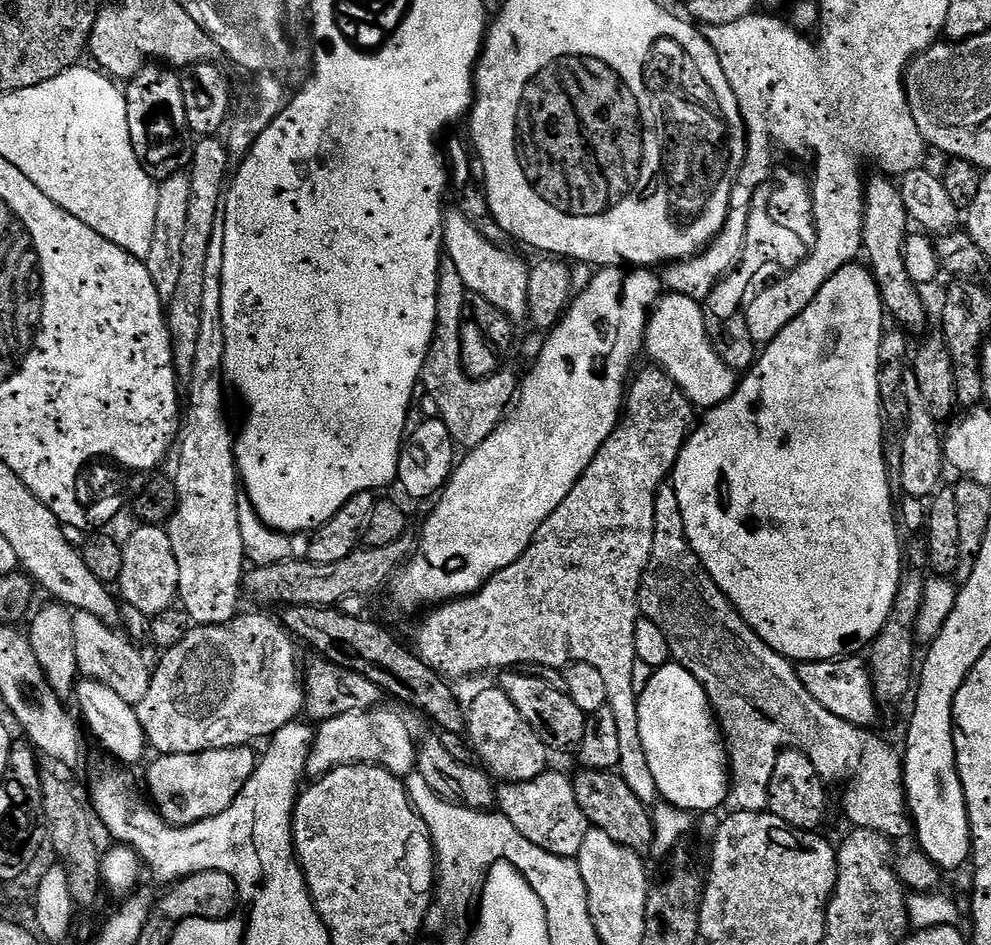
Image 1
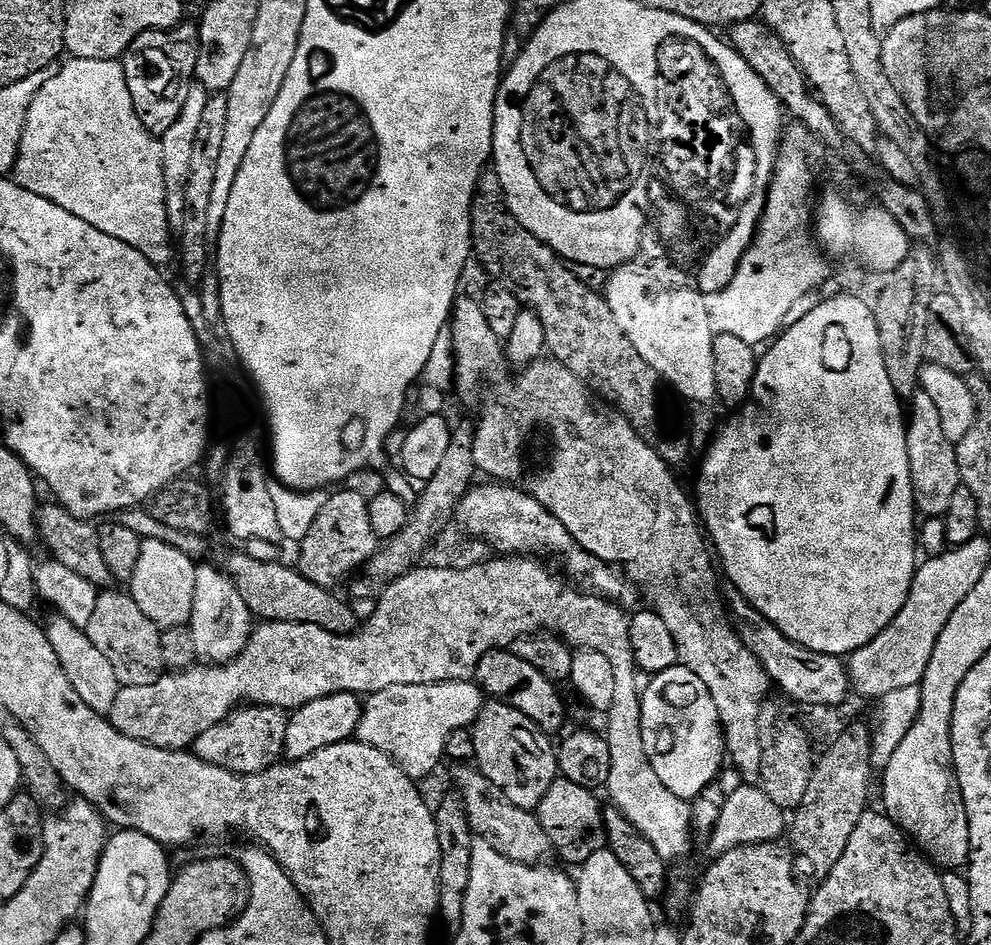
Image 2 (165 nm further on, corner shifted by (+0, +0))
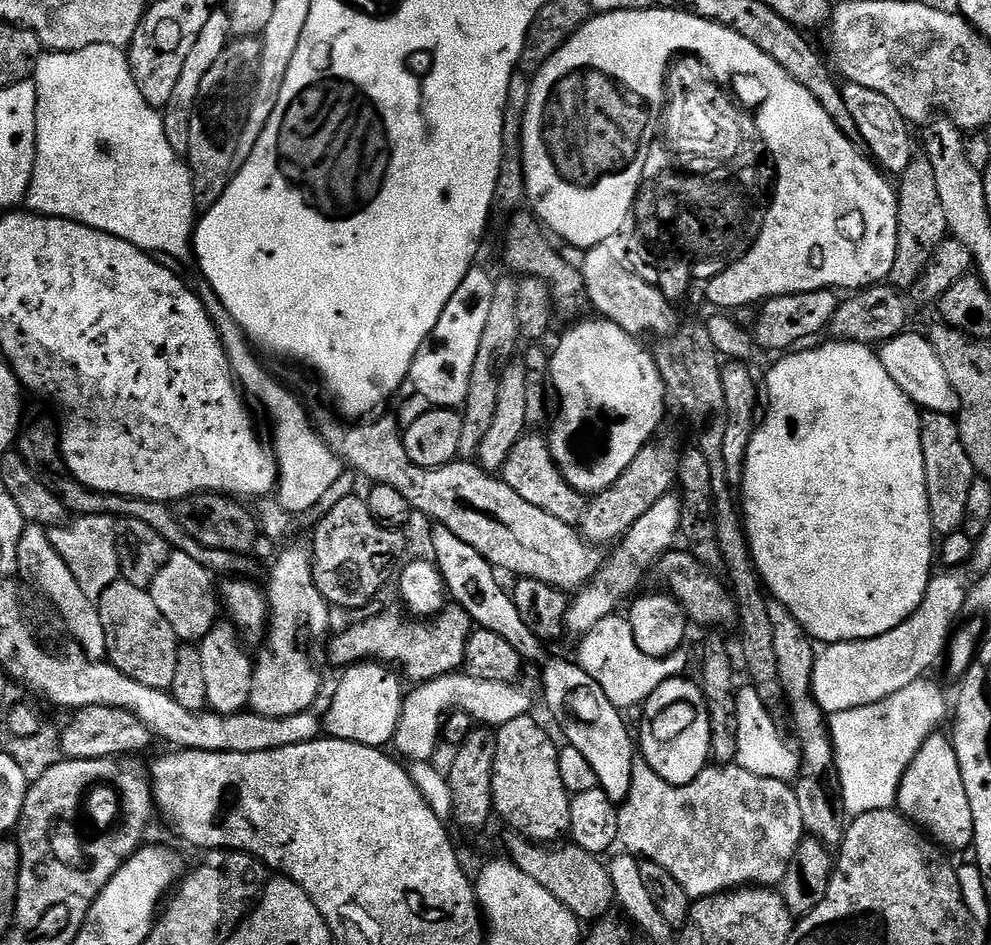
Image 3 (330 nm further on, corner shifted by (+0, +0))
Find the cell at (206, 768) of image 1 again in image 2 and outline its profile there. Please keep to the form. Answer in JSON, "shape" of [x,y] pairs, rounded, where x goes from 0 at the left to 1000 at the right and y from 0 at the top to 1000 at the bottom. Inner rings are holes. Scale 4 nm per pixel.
{"shape":[[[269,745],[243,747],[220,764],[208,777],[204,777],[192,793],[194,799],[212,806],[224,815],[232,815],[241,821],[260,819],[274,812],[287,800],[291,758],[288,750],[272,749]]]}

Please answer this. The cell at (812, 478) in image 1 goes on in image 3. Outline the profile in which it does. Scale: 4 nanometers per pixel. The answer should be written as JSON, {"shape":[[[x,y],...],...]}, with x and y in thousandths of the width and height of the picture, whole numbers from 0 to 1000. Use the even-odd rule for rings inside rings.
{"shape":[[[840,358],[837,361],[837,364],[827,364],[824,368],[813,369],[812,372],[796,371],[788,376],[788,381],[776,392],[775,433],[772,436],[770,433],[769,443],[758,457],[749,503],[750,563],[770,621],[777,628],[780,636],[803,655],[820,678],[831,677],[827,679],[832,683],[848,681],[851,677],[880,677],[902,667],[902,662],[922,650],[942,608],[942,564],[934,523],[926,433],[920,422],[904,407],[902,400],[894,396],[894,387],[890,387],[887,376],[877,365],[867,364],[864,360]]]}

